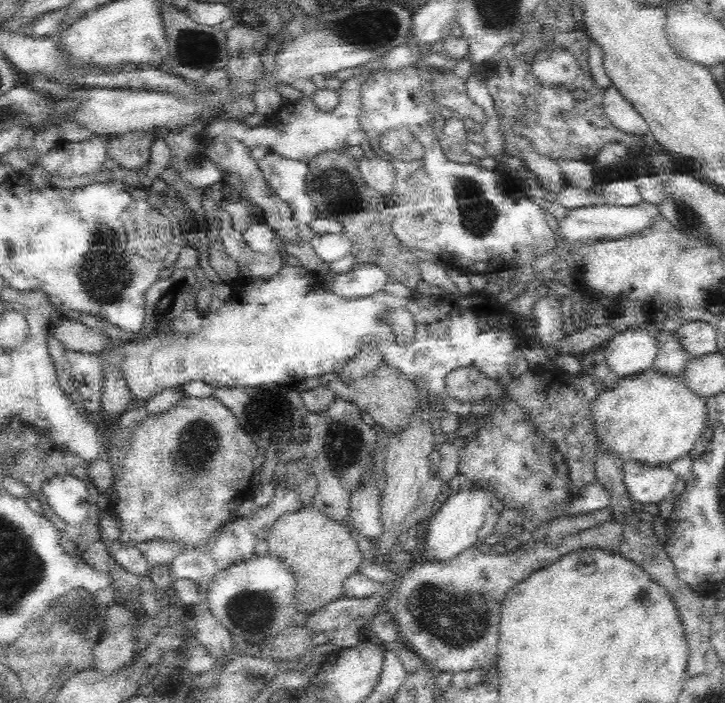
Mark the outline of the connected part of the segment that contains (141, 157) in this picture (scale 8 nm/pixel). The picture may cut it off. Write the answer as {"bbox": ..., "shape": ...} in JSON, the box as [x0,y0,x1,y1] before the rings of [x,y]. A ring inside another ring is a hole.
{"bbox":[106,130,155,170],"shape":[[[136,130],[122,136],[106,136],[106,156],[118,162],[121,167],[142,170],[150,164],[151,146],[155,135],[145,130]]]}

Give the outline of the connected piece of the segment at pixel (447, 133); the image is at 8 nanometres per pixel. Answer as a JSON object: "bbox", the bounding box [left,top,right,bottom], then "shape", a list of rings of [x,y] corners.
{"bbox":[437,118,474,166],"shape":[[[455,118],[446,120],[442,132],[437,137],[447,159],[461,163],[462,166],[470,165],[470,162],[474,160],[474,157],[466,150],[470,133],[464,129],[462,121]]]}

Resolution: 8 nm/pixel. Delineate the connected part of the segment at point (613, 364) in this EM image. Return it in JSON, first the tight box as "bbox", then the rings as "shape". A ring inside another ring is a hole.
{"bbox":[602,325,658,379],"shape":[[[642,325],[642,328],[636,330],[618,332],[602,349],[606,367],[617,379],[653,369],[658,343],[655,340],[655,330]]]}

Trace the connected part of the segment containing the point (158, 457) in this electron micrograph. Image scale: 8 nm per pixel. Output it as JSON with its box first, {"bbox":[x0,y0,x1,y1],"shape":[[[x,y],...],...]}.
{"bbox":[104,395,258,548],"shape":[[[184,395],[174,406],[167,411],[150,415],[146,420],[136,424],[134,429],[130,431],[130,436],[123,436],[124,431],[120,431],[117,427],[114,432],[109,432],[110,436],[105,436],[107,449],[104,455],[110,461],[112,469],[114,469],[114,484],[110,494],[110,510],[114,512],[118,518],[122,532],[128,535],[128,538],[134,541],[147,541],[153,538],[162,538],[166,540],[178,541],[184,543],[184,548],[197,547],[206,540],[210,534],[217,531],[225,522],[238,517],[238,506],[246,499],[253,498],[253,488],[256,485],[252,483],[254,476],[254,466],[252,460],[257,454],[258,446],[252,442],[249,434],[246,434],[240,421],[232,414],[232,411],[224,406],[217,398],[209,396],[208,398],[196,398]]]}

